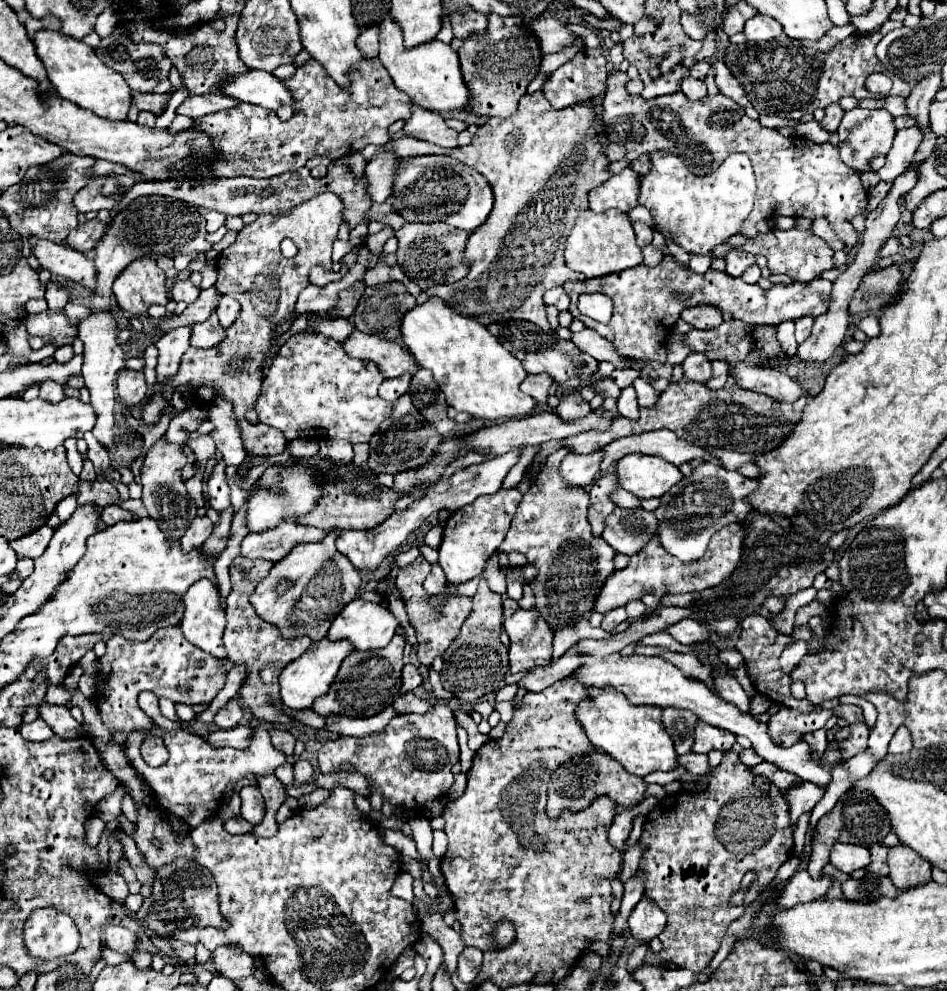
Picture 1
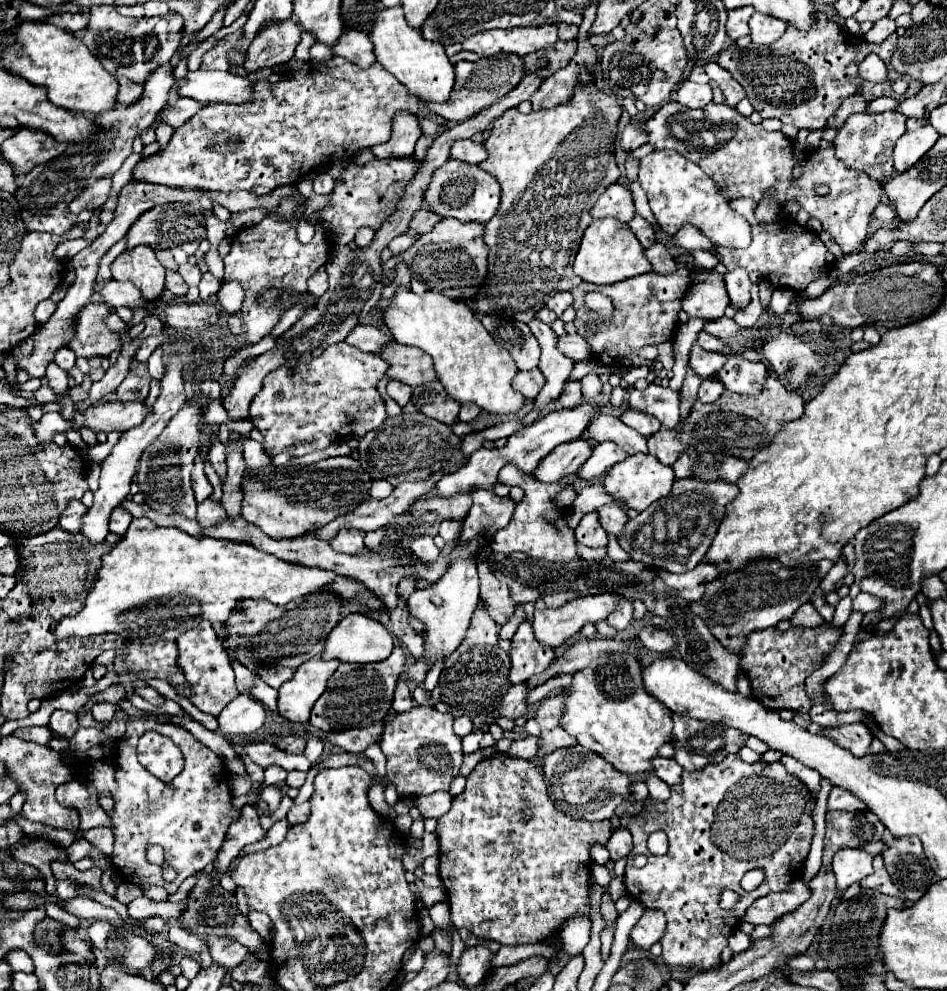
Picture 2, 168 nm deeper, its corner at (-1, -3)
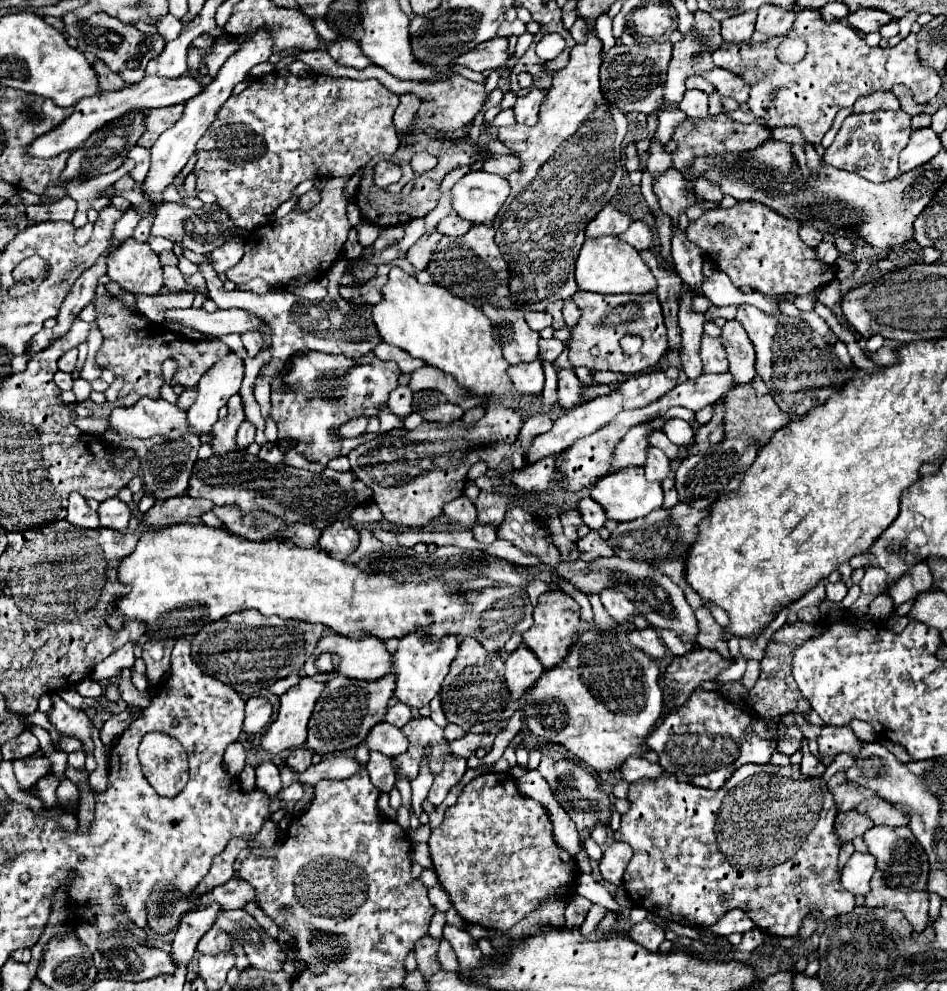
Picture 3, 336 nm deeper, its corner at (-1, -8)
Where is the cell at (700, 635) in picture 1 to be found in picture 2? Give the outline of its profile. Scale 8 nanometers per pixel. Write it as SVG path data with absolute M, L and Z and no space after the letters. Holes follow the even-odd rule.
M643 627L637 633L637 637L643 643L643 647L647 647L649 651L657 651L657 653L665 653L675 645L671 633L663 631L663 629L657 629L657 627Z

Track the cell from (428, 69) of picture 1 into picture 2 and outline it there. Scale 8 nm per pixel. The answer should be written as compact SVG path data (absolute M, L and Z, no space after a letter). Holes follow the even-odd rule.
M385 7L377 19L373 21L373 29L369 31L369 39L373 43L373 51L377 61L401 81L411 95L421 101L447 101L455 81L455 69L449 63L449 57L443 45L425 41L419 29L411 29L405 21L403 7Z

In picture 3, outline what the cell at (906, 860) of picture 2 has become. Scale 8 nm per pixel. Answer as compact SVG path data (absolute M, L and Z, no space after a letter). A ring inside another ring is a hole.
M873 826L871 830L865 832L863 840L869 846L869 852L877 858L877 870L883 872L883 880L887 882L887 886L901 892L927 890L927 880L929 880L927 854L919 844L915 844L915 838L907 826L899 826L899 828Z

